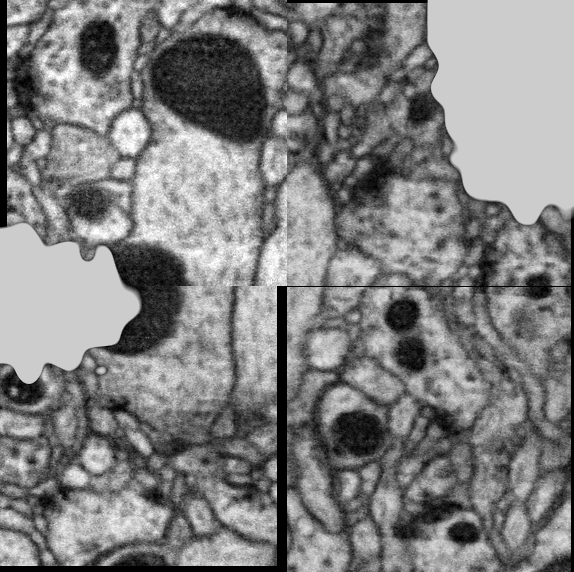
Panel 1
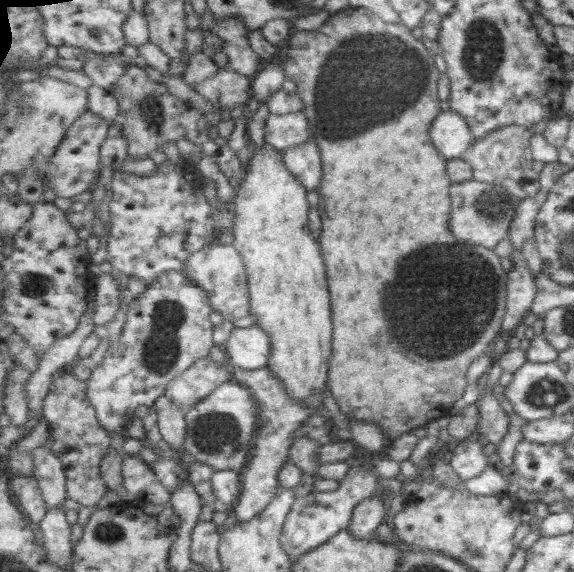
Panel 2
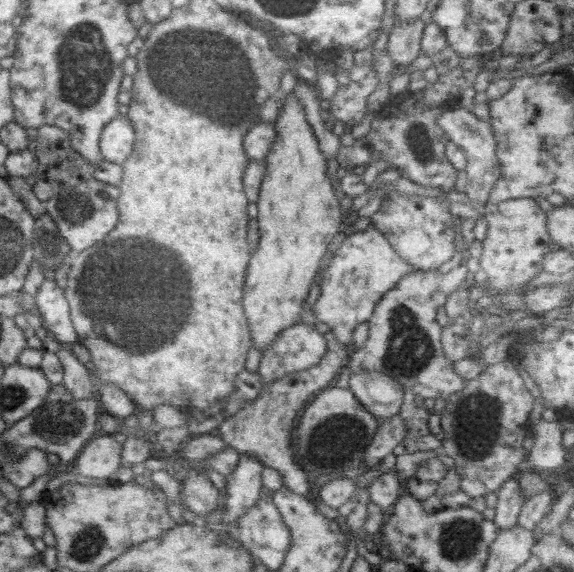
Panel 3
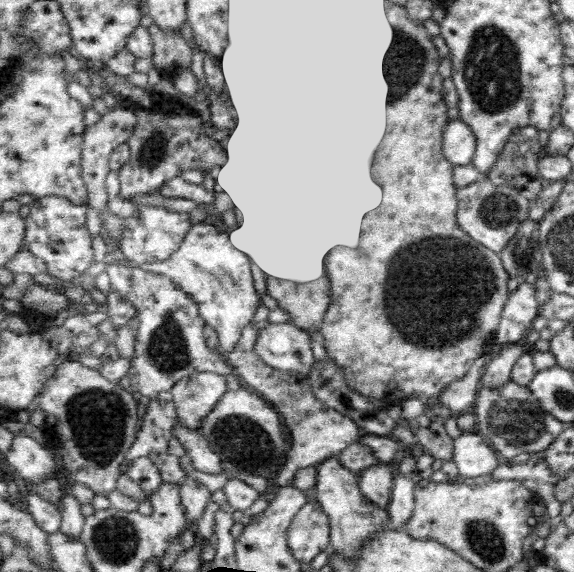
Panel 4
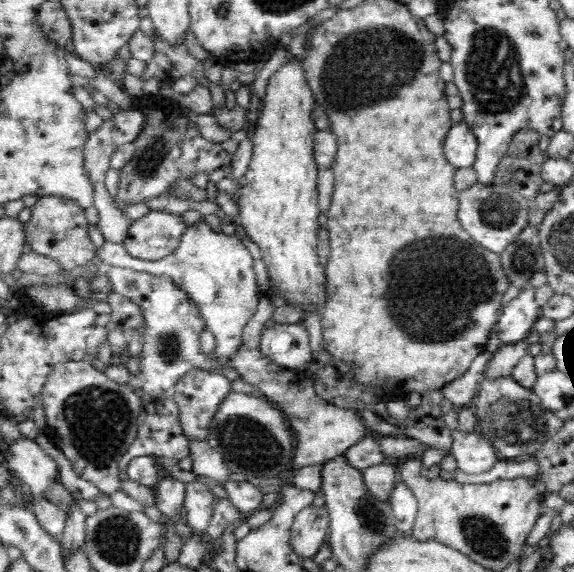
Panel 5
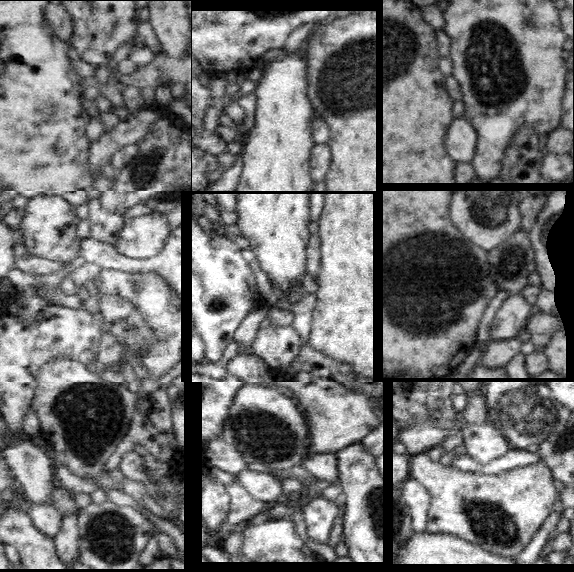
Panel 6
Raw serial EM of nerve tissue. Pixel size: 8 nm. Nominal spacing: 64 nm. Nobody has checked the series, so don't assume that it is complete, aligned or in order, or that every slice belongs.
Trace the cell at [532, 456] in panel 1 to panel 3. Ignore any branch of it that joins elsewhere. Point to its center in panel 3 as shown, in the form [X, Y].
[509, 501]

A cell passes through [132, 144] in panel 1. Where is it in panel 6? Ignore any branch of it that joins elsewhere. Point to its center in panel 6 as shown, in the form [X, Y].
[462, 140]

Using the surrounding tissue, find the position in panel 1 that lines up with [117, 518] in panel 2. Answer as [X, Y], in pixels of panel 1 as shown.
[453, 519]

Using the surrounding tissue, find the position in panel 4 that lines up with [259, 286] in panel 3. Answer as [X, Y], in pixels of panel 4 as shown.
[314, 286]

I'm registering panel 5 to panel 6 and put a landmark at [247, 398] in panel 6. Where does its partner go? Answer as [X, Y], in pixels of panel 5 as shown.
[237, 408]

